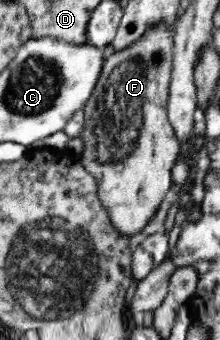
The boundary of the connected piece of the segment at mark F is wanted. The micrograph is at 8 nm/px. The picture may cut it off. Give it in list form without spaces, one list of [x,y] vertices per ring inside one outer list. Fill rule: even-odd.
[[[173,27],[151,28],[143,39],[133,47],[113,53],[103,62],[103,67],[89,99],[85,100],[81,152],[78,155],[81,166],[97,184],[97,197],[104,207],[113,230],[129,240],[132,247],[143,238],[144,230],[165,201],[168,191],[173,188],[173,171],[180,153],[180,140],[168,118],[170,73],[172,66]]]

